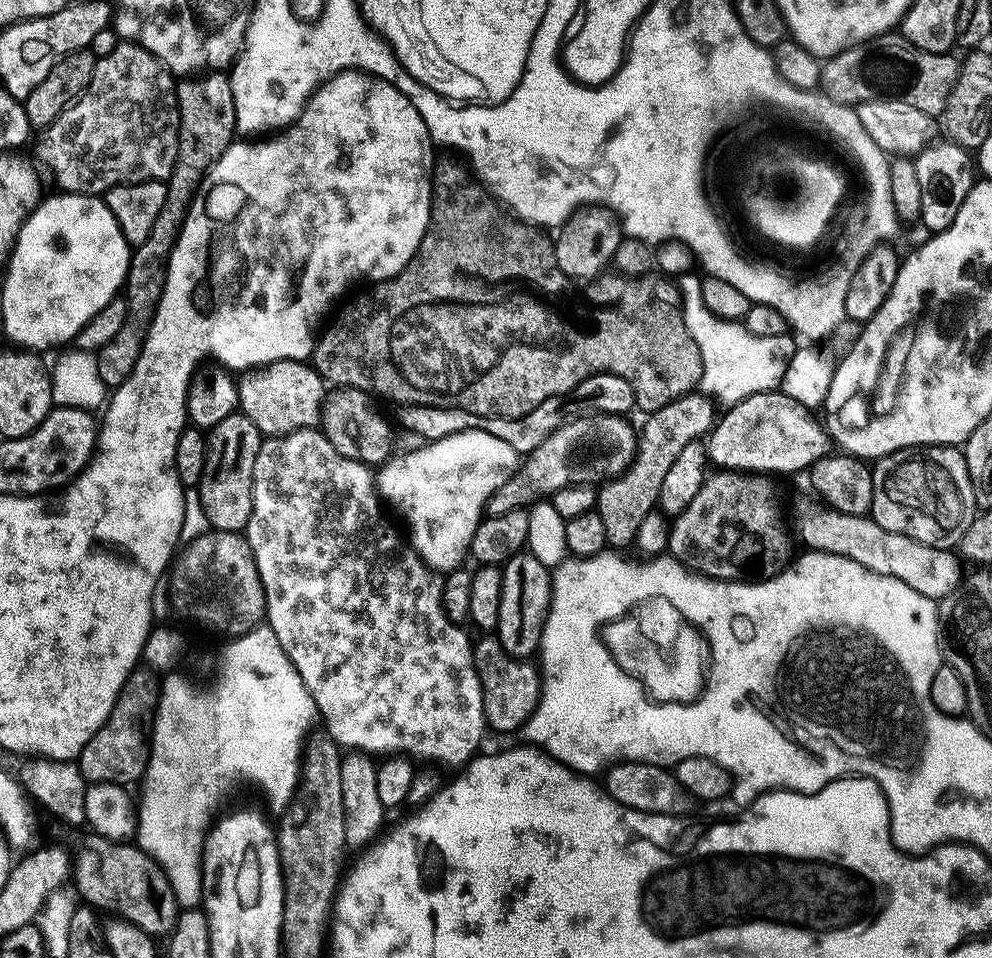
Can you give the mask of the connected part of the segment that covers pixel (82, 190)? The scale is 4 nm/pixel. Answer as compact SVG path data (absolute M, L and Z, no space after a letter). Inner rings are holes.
M116 42L105 56L101 55L94 66L94 74L86 86L86 90L75 102L63 112L43 133L44 160L52 171L52 176L61 184L63 191L68 194L103 194L116 184L137 184L143 180L169 181L176 165L178 154L178 138L180 137L180 111L176 105L177 81L155 56L151 56L141 44L135 42Z

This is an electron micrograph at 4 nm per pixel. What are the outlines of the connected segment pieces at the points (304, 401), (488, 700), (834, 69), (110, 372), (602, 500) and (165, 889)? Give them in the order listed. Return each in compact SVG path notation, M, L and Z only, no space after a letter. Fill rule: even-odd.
M275 360L247 369L241 376L244 377L238 380L239 411L250 418L265 437L282 436L299 428L316 428L319 425L326 384L315 367L298 360Z
M499 635L481 636L484 637L472 644L472 661L480 679L485 725L491 731L493 728L496 732L519 733L536 709L536 703L540 701L541 673L535 663L508 655L500 645Z
M893 30L827 57L820 65L819 91L838 104L849 106L871 100L897 100L936 118L943 113L946 98L950 98L950 90L954 90L954 82L960 73L960 65L954 57L947 52L930 54L918 50L918 46Z
M160 228L150 230L150 238L146 242L135 245L128 261L128 274L126 277L127 291L132 291L128 300L128 313L126 322L122 322L122 330L106 342L99 352L95 353L98 366L98 378L102 378L105 389L115 390L120 387L130 374L134 374L134 366L138 366L138 358L146 351L144 343L148 337L148 331L152 325L152 319L156 313L156 304L164 293L164 284L168 280L168 259L172 253L172 247L180 232L160 232Z
M693 390L687 396L662 406L662 410L647 413L644 429L640 432L640 449L632 469L621 480L612 478L597 491L595 512L602 518L607 543L616 550L628 550L636 540L636 535L644 528L648 515L656 512L660 502L660 491L670 466L678 459L678 454L690 442L711 433L718 412L707 395Z
M87 835L70 851L70 880L79 899L96 910L109 908L109 913L134 922L154 938L162 932L171 933L176 925L178 905L161 868L135 843Z

